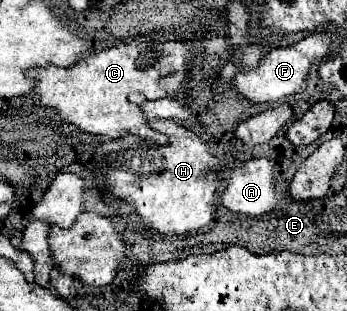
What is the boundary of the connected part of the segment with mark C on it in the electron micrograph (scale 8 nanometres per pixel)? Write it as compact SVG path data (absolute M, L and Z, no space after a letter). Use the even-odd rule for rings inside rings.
M151 40L129 42L103 50L99 56L89 56L81 60L79 66L33 68L27 72L27 76L37 80L35 92L39 100L45 106L57 108L63 120L79 126L83 132L109 136L109 138L123 138L127 134L135 134L145 140L153 140L157 144L167 144L165 134L155 132L147 126L143 110L139 110L139 106L129 102L129 94L139 92L145 94L147 100L173 98L179 92L179 86L184 84L181 75L187 74L193 66L193 62L177 62L177 58L191 60L203 51L201 41L165 40L161 44L155 44ZM87 118L89 122L85 122Z

